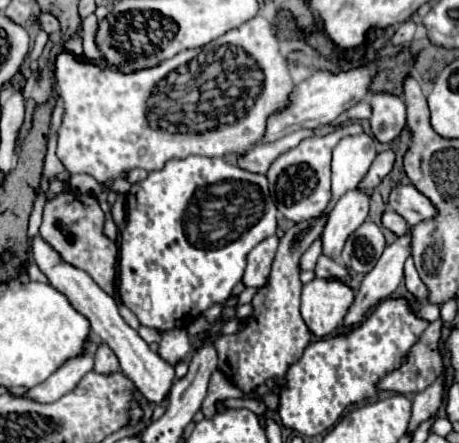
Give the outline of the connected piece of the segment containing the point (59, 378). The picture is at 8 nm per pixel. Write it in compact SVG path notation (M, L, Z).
M88 338L84 342L82 354L66 360L48 380L44 380L42 384L38 384L32 390L28 390L26 398L32 398L36 402L56 402L64 394L74 390L76 384L80 382L80 378L86 372L92 370L94 356L96 356L98 348L100 348L100 342L94 342L92 338Z

